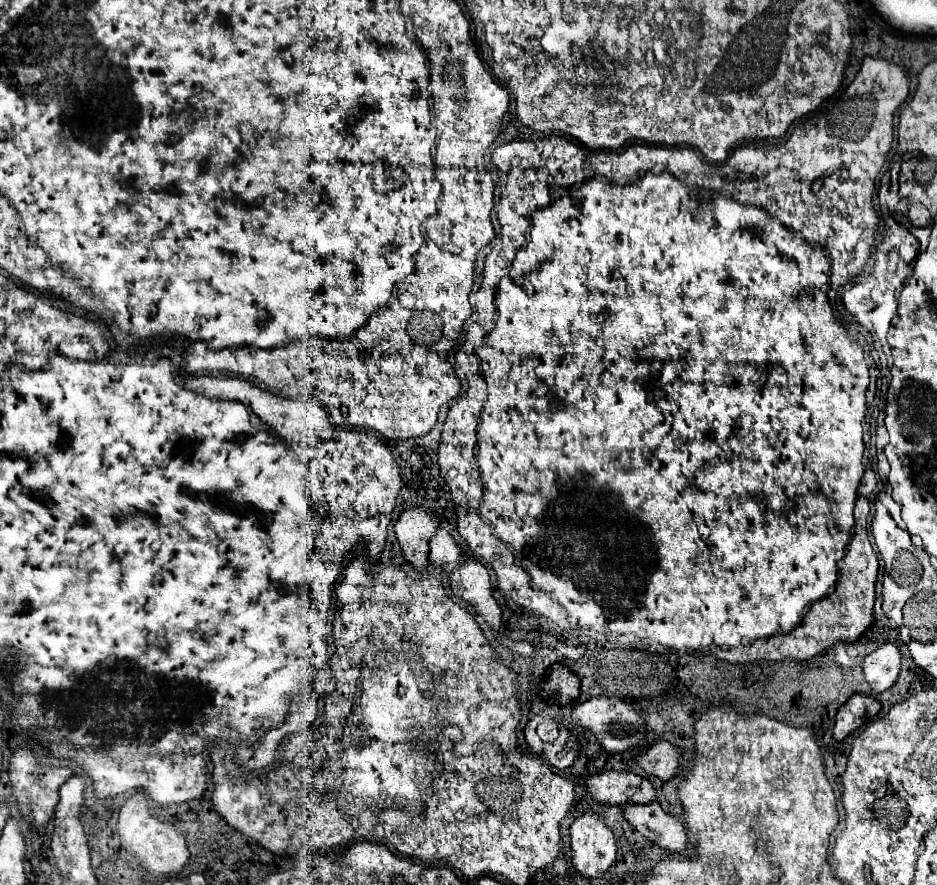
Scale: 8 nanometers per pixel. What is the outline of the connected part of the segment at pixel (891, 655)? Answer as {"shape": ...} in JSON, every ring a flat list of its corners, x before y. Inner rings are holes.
{"shape":[[884,642,864,660,864,676,876,694,888,690,896,682,898,674,900,674,900,650,890,642]]}

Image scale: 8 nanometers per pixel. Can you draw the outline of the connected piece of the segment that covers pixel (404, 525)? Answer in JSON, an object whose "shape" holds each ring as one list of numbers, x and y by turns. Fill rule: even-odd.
{"shape":[[422,508,408,510,402,516,394,526,396,540,400,542,406,562,416,570,424,570,428,566,428,542,436,534,438,516]]}

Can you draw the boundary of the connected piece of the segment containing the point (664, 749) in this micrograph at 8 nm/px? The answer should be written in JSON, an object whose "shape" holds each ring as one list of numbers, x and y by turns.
{"shape":[[656,742,634,756,646,774,658,776,660,780,672,780,680,766,680,750,668,742]]}

